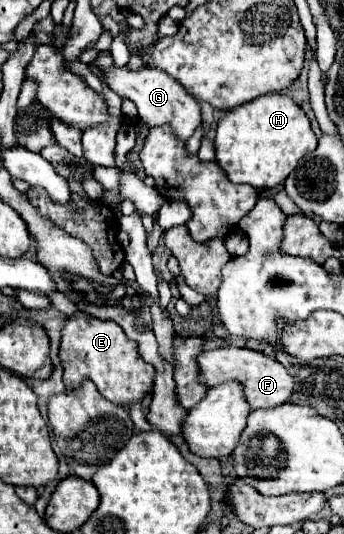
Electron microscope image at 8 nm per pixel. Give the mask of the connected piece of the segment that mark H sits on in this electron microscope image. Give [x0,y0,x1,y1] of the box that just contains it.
[216,93,318,189]

